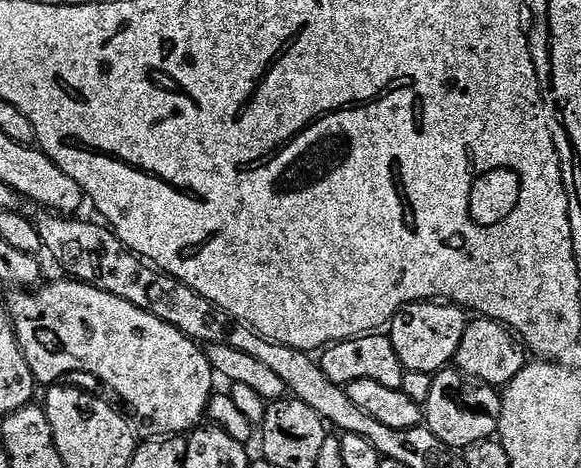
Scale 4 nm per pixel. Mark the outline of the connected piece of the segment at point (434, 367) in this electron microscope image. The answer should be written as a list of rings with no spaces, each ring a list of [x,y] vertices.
[[[412,302],[394,316],[387,327],[387,336],[406,370],[435,375],[454,361],[466,325],[466,311],[452,302]]]

